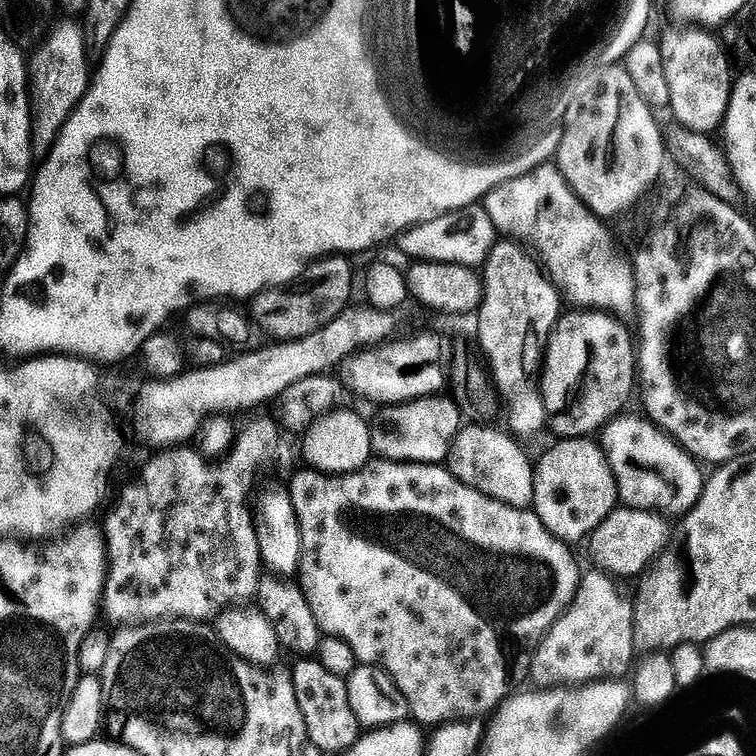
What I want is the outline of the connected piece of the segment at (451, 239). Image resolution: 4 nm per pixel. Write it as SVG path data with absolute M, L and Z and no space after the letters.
M483 206L460 208L457 212L445 212L425 224L417 224L400 233L398 243L406 255L413 261L433 260L447 264L483 265L490 250L496 244L498 233L494 222L490 222L490 214L486 214Z

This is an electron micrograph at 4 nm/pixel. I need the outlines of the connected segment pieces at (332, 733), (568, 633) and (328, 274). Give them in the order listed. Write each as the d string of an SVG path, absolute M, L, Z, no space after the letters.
M319 659L297 660L296 669L290 673L290 679L294 694L298 698L298 706L302 706L302 718L306 718L306 730L314 746L318 746L324 754L347 753L360 739L362 729L358 718L354 718L354 710L350 710L350 694L345 677L330 674L330 670L326 670L326 666L322 666Z
M585 571L581 575L576 597L534 653L534 664L560 686L579 686L594 680L627 677L638 656L637 609L632 600L628 601L620 593L616 585L619 583L608 572L596 571Z
M332 254L327 258L321 258L315 262L309 263L308 269L304 272L299 280L293 280L290 284L281 284L271 288L264 289L257 296L251 297L250 315L259 328L261 333L274 336L280 342L289 340L301 340L310 334L314 334L318 330L322 330L326 326L330 326L330 322L334 322L334 318L341 316L345 310L353 303L352 287L357 287L358 276L354 271L351 259L344 254Z

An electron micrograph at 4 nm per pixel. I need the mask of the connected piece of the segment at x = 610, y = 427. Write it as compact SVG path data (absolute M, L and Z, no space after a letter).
M627 416L611 421L602 432L602 447L608 453L620 500L629 508L687 513L704 492L706 476L700 473L701 465L651 419Z

